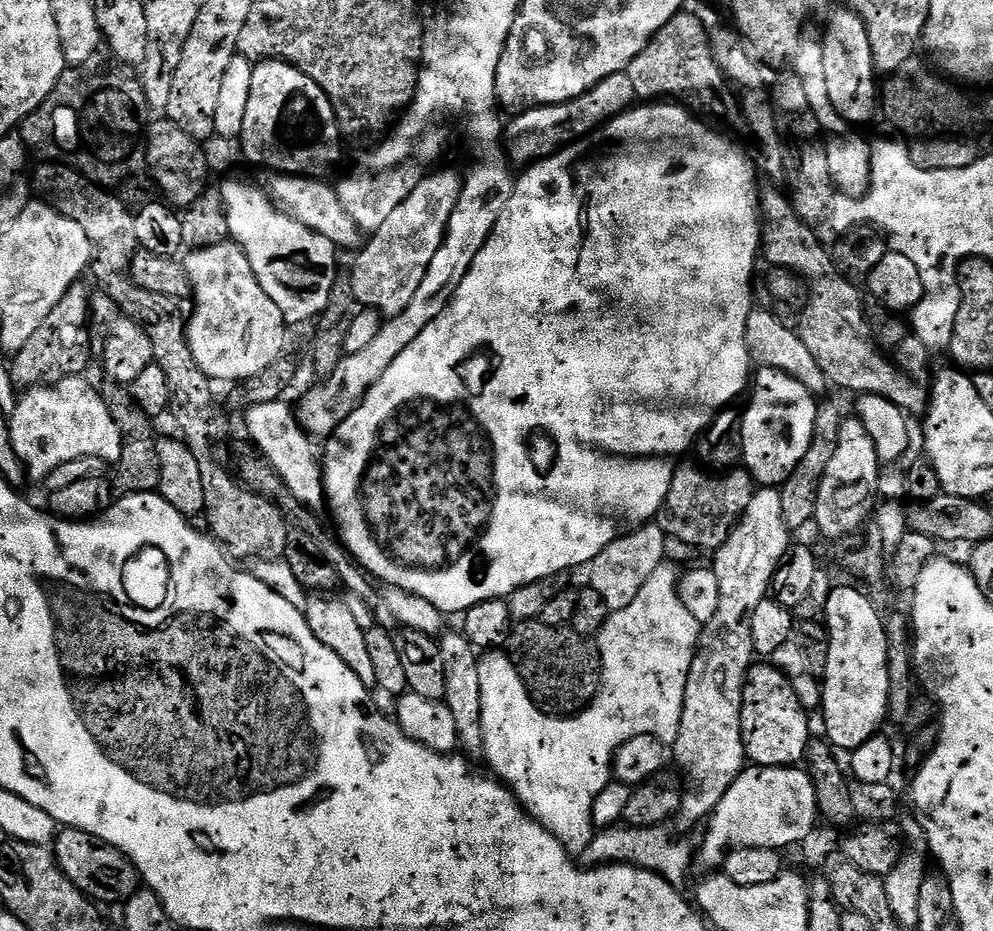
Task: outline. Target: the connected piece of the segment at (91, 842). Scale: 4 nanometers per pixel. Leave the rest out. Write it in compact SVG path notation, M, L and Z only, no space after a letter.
M61 827L56 834L54 851L62 874L66 874L66 878L70 878L70 882L74 882L78 890L101 905L123 905L141 887L140 873L136 871L130 858L122 854L122 850L110 846L110 842L102 842L102 838L86 830Z

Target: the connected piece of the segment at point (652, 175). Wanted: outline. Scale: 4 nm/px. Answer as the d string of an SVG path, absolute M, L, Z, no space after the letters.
M644 102L629 108L627 112L621 112L587 138L561 148L545 160L527 165L521 171L524 173L515 177L510 202L506 202L494 230L488 235L488 241L484 243L482 250L478 250L466 278L462 278L457 286L447 310L438 314L438 318L434 318L434 322L430 322L430 326L426 326L426 330L422 330L422 334L418 334L418 338L414 338L414 342L410 342L410 346L406 346L406 350L402 350L402 354L398 354L394 362L390 362L386 374L382 374L382 378L378 378L375 386L364 395L364 401L332 433L327 441L328 449L322 452L326 508L332 511L332 516L336 519L340 540L348 547L347 555L377 581L382 580L381 583L390 588L418 594L418 598L426 598L426 602L434 605L441 614L463 614L483 600L508 598L524 584L538 582L548 575L575 570L579 564L591 565L594 557L602 554L602 550L606 550L606 546L610 546L610 542L614 542L617 536L642 528L657 519L681 459L679 456L691 444L693 447L697 443L704 429L731 405L728 403L743 394L744 387L746 392L750 384L750 373L754 368L752 355L748 353L746 346L746 322L754 310L752 271L756 268L756 256L758 260L762 252L762 192L761 189L756 189L758 168L751 159L748 161L747 154L734 141L727 140L722 133L715 132L710 125L703 124L699 119L703 120L679 102Z

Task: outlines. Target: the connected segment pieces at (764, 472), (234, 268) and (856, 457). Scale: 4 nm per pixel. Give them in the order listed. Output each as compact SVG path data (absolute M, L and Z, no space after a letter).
M760 368L755 373L751 392L752 401L742 412L742 464L757 485L779 486L802 462L802 454L810 450L818 404L802 382L773 368Z
M232 242L187 253L182 263L192 280L196 309L186 324L190 350L209 380L243 382L283 357L286 325L282 310L270 302L258 282L244 249Z
M844 418L840 421L838 450L834 450L832 461L826 466L826 474L822 474L822 486L818 486L814 524L815 527L820 527L822 535L829 536L832 540L840 540L851 532L859 533L869 523L880 496L882 465L878 450L874 450L874 438L870 438L860 419L851 419Z

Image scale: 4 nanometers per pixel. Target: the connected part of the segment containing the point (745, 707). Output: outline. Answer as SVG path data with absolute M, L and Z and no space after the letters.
M771 662L753 663L748 672L748 681L744 684L744 697L740 711L744 754L753 765L762 768L786 768L799 765L808 754L810 743L808 716L809 713L802 706L802 702L798 702L798 694L794 694L794 686L790 686L782 670L778 670Z

